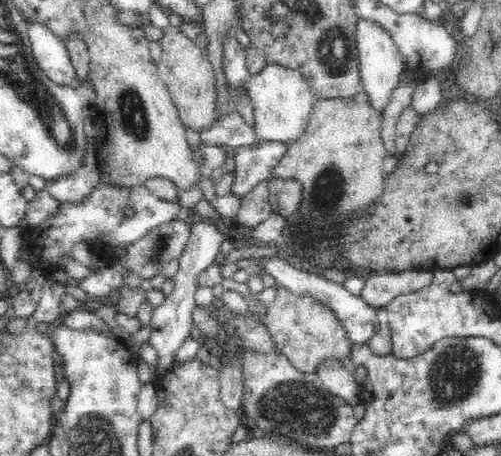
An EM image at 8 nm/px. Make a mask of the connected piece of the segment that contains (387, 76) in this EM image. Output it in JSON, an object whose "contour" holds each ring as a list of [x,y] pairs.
{"contour":[[[360,19],[356,28],[356,40],[363,91],[369,99],[370,107],[378,112],[378,115],[383,115],[389,97],[397,87],[400,75],[405,69],[405,63],[391,34],[371,20]]]}

